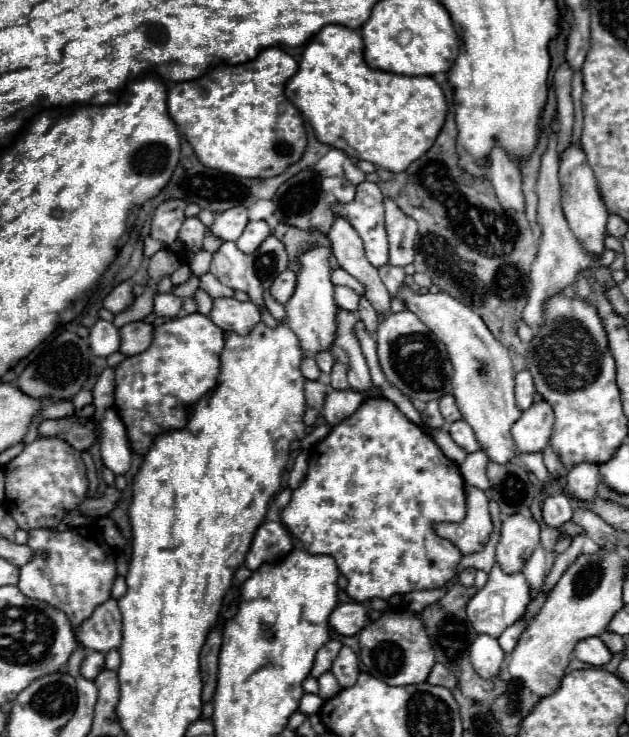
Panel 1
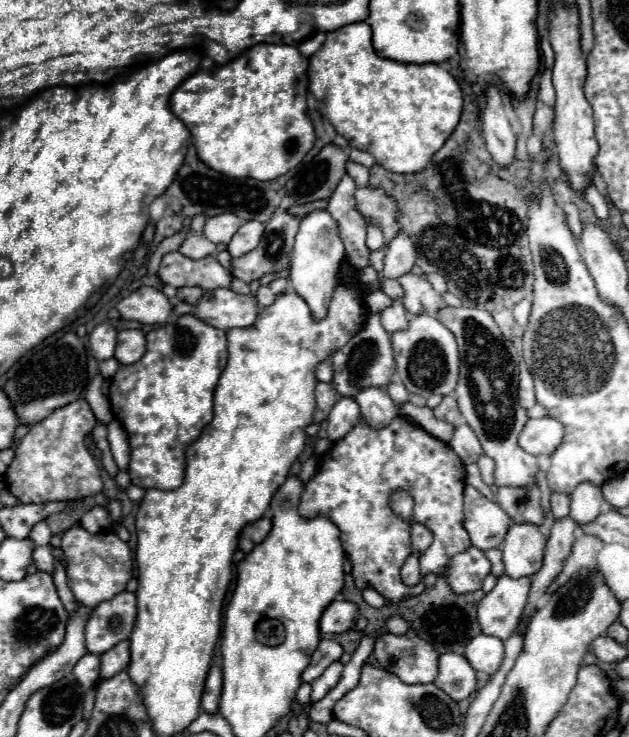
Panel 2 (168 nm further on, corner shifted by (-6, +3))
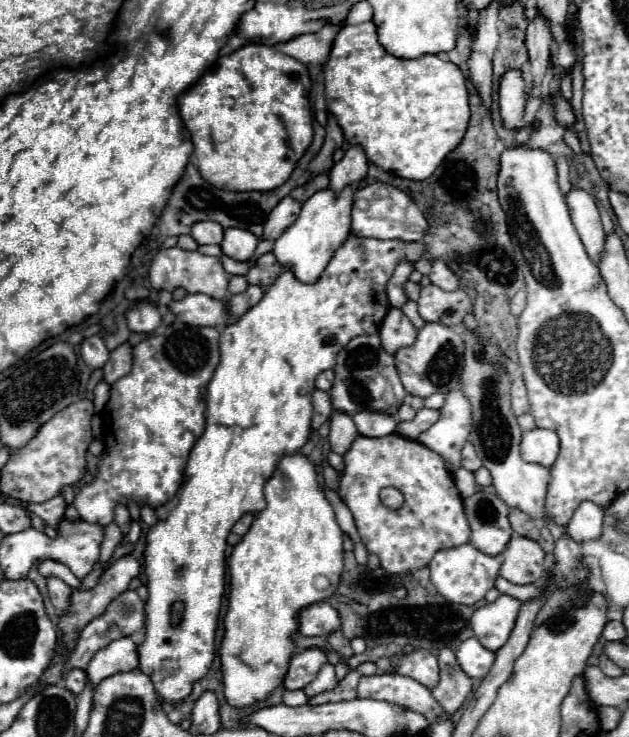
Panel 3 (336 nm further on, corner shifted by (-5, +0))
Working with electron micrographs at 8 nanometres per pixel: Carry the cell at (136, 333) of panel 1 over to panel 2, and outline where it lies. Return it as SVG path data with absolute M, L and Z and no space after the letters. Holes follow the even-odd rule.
M126 329L118 333L118 345L116 345L116 361L120 365L132 365L140 361L140 357L146 351L146 337L138 329Z

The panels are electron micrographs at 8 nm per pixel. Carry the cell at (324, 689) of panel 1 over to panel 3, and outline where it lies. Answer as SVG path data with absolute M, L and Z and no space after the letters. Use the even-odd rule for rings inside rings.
M325 664L321 668L321 672L317 674L317 678L305 686L305 694L307 696L317 696L325 690L333 690L337 686L337 676L335 676L335 668L333 664Z

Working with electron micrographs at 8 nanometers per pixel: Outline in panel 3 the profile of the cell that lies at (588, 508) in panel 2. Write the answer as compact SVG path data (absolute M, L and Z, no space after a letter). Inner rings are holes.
M581 502L577 506L577 510L573 512L571 522L567 524L567 532L575 542L583 542L583 540L597 540L601 536L601 528L603 528L603 514L605 510L601 506L597 506L595 502Z

